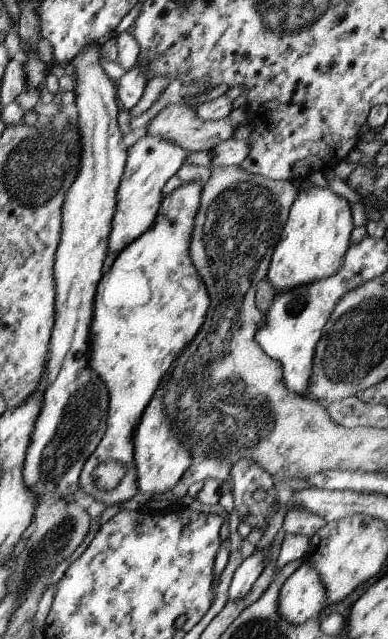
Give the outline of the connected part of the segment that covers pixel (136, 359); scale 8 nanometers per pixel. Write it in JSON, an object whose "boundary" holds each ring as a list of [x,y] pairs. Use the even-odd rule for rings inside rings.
{"boundary":[[[198,182],[186,183],[162,199],[158,214],[152,226],[131,242],[117,257],[110,270],[103,275],[95,296],[95,318],[91,324],[91,367],[94,372],[112,388],[112,416],[108,415],[108,436],[104,437],[104,444],[100,444],[100,452],[88,459],[88,468],[84,469],[84,476],[79,476],[80,492],[88,500],[103,502],[107,507],[122,503],[139,492],[137,474],[135,471],[135,432],[138,430],[144,411],[151,404],[155,392],[159,390],[168,369],[187,346],[202,330],[207,320],[211,306],[210,293],[203,277],[196,272],[194,261],[191,259],[190,244],[194,234],[195,216],[199,212],[202,200],[203,186]],[[114,458],[122,462],[128,471],[118,486],[112,491],[102,492],[92,480],[94,468]]]}

